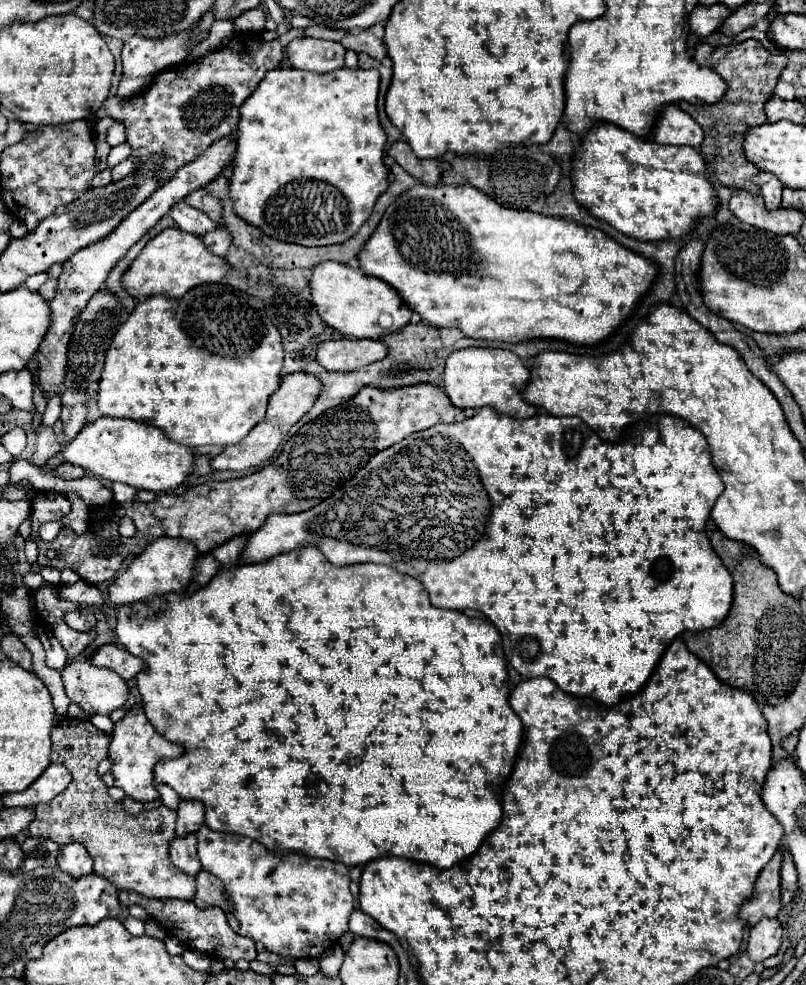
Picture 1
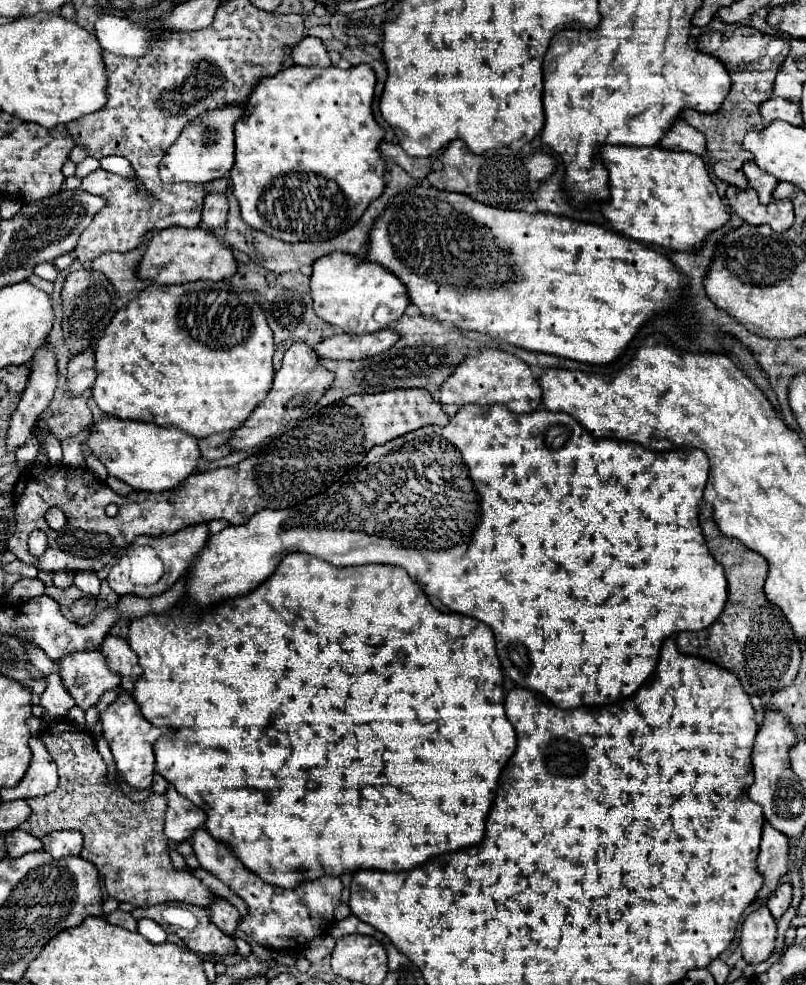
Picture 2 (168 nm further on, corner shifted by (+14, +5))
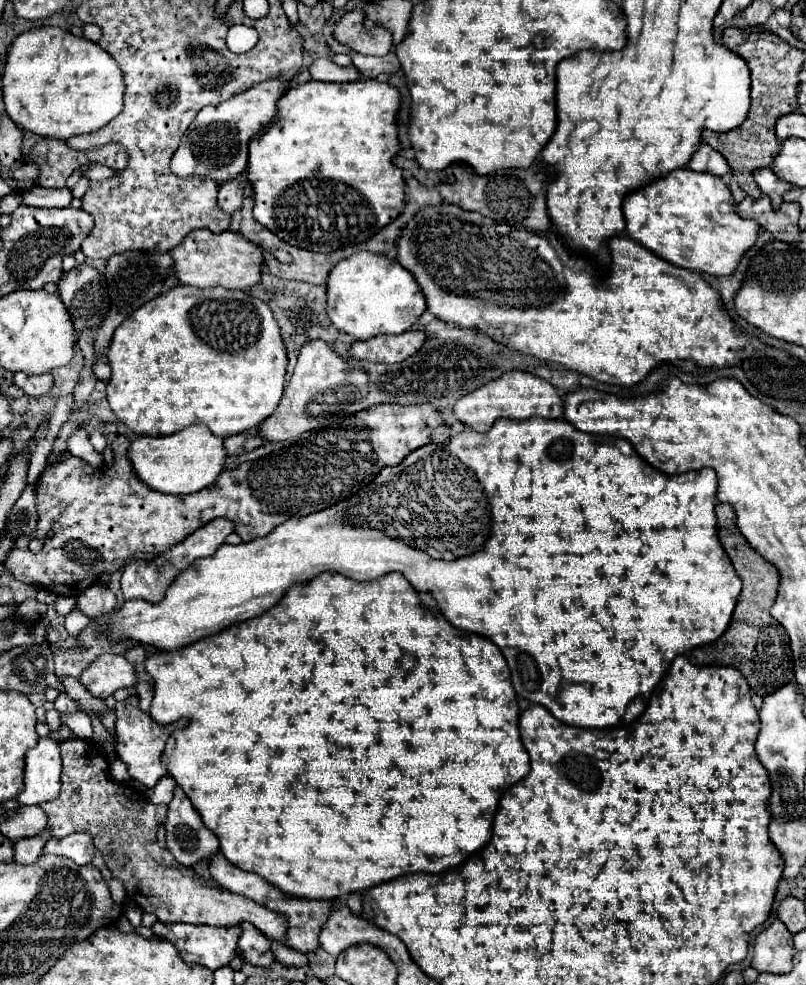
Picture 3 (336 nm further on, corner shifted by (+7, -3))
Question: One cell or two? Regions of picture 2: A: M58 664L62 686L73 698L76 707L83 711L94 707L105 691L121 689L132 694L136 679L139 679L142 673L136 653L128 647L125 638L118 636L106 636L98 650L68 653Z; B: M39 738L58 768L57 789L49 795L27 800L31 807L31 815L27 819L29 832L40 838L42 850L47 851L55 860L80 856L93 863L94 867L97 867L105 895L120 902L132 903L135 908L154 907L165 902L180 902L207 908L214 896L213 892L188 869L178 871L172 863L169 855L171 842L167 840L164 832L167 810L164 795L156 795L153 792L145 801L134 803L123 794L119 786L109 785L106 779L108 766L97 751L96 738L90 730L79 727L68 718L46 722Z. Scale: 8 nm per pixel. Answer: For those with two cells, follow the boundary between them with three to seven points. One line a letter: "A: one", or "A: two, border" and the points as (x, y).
A: two, border (98, 649), (107, 666), (120, 677), (120, 688)
B: two, border (40, 838), (47, 832), (58, 829), (76, 830), (82, 836), (83, 842), (80, 855)

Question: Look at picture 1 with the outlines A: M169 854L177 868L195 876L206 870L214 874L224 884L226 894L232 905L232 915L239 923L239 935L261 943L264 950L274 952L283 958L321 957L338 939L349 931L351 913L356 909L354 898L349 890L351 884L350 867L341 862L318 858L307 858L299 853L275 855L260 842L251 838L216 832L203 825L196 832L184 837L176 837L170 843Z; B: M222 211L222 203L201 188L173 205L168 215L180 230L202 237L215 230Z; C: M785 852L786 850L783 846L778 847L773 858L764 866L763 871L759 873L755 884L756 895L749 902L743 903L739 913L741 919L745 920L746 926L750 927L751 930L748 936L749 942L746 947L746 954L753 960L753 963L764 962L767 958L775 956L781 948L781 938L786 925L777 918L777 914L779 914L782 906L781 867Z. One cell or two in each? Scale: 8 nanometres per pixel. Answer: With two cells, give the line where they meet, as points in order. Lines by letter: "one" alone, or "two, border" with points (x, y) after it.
A: two, border (196, 835), (197, 856), (202, 869)
B: two, border (182, 202), (200, 209), (216, 222)
C: two, border (776, 918), (764, 916), (750, 927)

